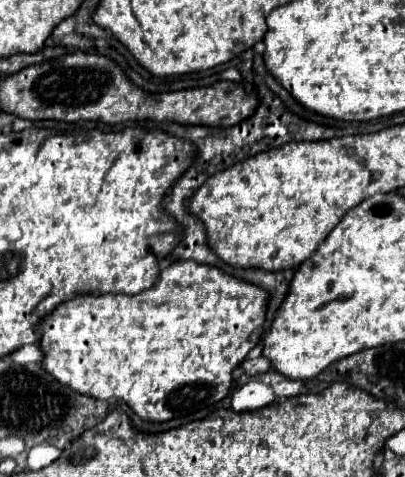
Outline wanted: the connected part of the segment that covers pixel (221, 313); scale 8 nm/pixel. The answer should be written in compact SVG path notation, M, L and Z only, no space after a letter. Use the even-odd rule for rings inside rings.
M174 260L170 262L170 266L162 268L160 272L160 280L156 286L140 292L140 294L82 294L74 300L68 300L64 304L60 304L50 316L46 316L40 326L36 328L36 332L42 336L40 340L40 348L44 350L44 362L42 368L46 372L50 372L58 382L68 384L72 390L92 396L92 398L100 398L100 400L108 400L108 398L118 398L124 400L140 418L144 420L152 420L152 422L164 422L176 416L186 416L192 414L200 408L208 408L212 404L218 404L220 400L224 400L230 394L232 388L232 372L236 366L240 366L246 358L246 354L260 342L260 336L264 334L264 322L266 322L266 310L268 310L268 298L270 292L260 288L258 284L240 280L236 276L230 276L226 272L222 272L216 266L208 266L208 264L198 264L194 260Z

